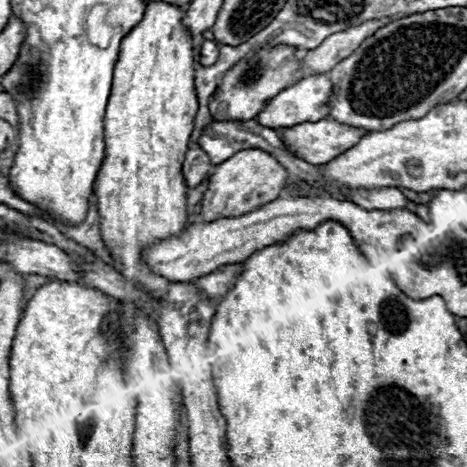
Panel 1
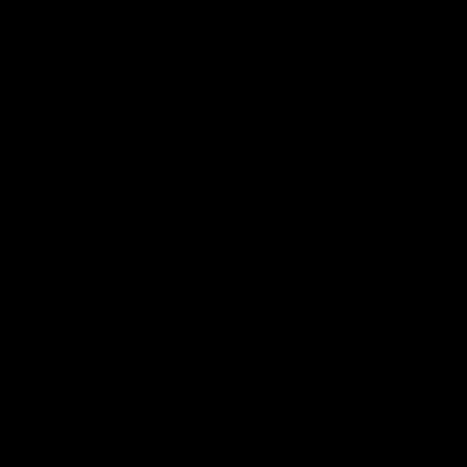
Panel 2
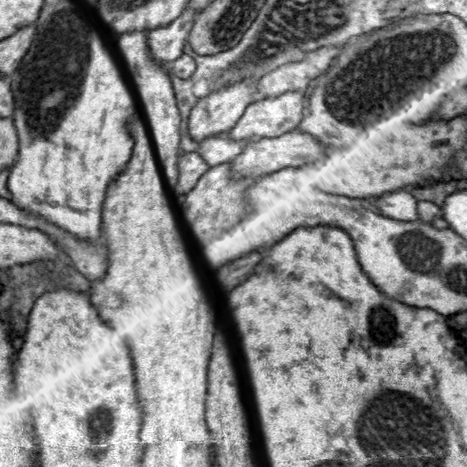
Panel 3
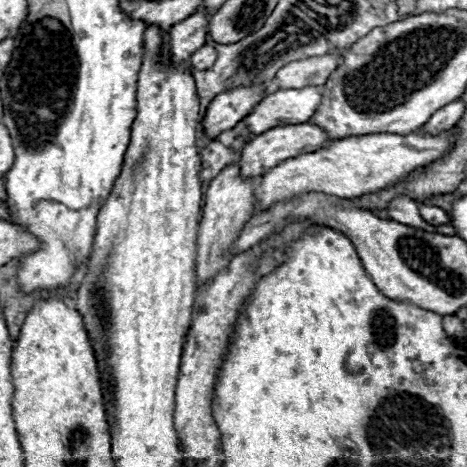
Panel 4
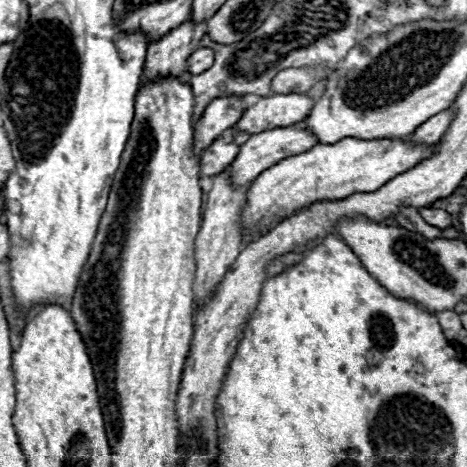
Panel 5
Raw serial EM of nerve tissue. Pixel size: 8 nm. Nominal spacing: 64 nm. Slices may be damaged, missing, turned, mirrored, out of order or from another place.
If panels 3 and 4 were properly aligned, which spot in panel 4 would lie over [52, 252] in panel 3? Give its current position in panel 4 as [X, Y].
[48, 253]

